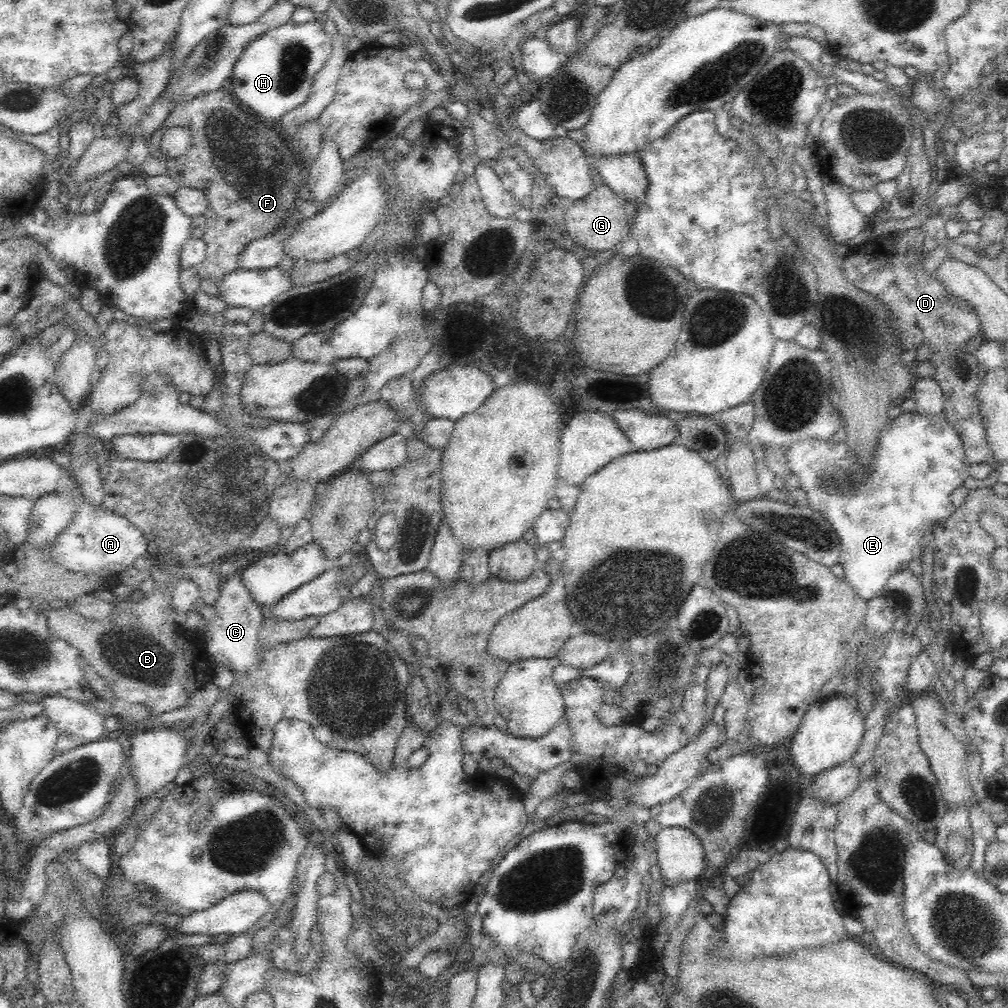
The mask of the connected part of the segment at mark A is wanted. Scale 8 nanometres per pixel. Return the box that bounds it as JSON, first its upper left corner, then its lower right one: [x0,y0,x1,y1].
[53,497,147,576]

